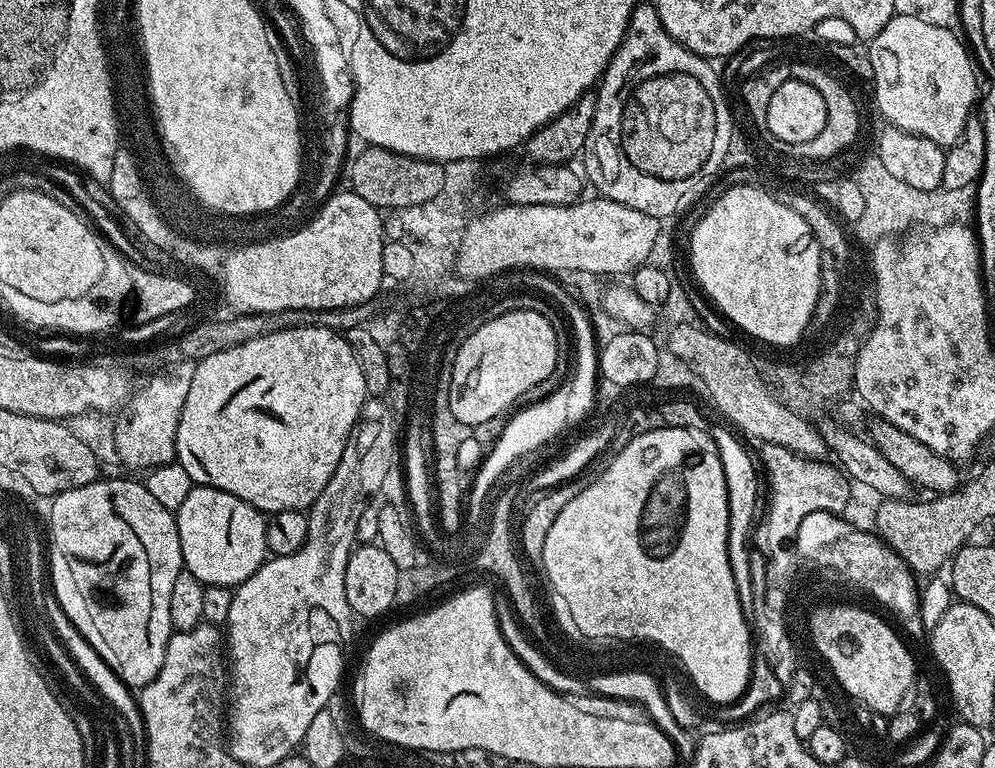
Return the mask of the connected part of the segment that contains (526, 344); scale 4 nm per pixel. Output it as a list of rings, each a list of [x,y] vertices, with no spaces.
[[[518,310],[486,321],[465,338],[454,358],[453,380],[449,384],[450,410],[454,410],[454,418],[475,426],[505,415],[530,386],[550,378],[556,369],[558,354],[555,330],[542,314]]]

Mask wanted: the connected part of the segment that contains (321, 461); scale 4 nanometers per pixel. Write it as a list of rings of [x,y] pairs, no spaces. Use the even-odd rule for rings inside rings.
[[[302,327],[262,334],[261,337],[253,338],[232,349],[211,354],[210,357],[197,363],[194,378],[190,382],[190,394],[186,394],[186,406],[182,406],[182,414],[178,422],[176,460],[190,474],[193,485],[226,490],[226,494],[234,494],[242,498],[242,502],[250,502],[250,506],[265,514],[286,510],[295,512],[307,510],[318,498],[318,494],[326,490],[326,482],[330,482],[334,470],[338,470],[338,458],[342,458],[342,450],[367,399],[369,399],[368,387],[366,378],[362,378],[362,366],[358,366],[358,358],[354,350],[341,333],[326,328]]]

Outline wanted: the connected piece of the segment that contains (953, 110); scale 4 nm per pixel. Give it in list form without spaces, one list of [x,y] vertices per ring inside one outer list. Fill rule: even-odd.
[[[895,15],[890,22],[886,22],[886,26],[882,26],[882,30],[870,41],[867,47],[870,63],[873,67],[873,78],[870,84],[871,87],[876,87],[876,108],[888,119],[887,123],[893,128],[901,128],[910,134],[918,134],[922,138],[930,138],[930,142],[941,146],[951,146],[955,143],[962,134],[968,117],[973,115],[974,108],[972,108],[972,103],[976,100],[976,68],[972,65],[974,60],[970,55],[969,49],[966,47],[965,41],[955,31],[943,28],[942,26],[932,26],[916,17]]]

